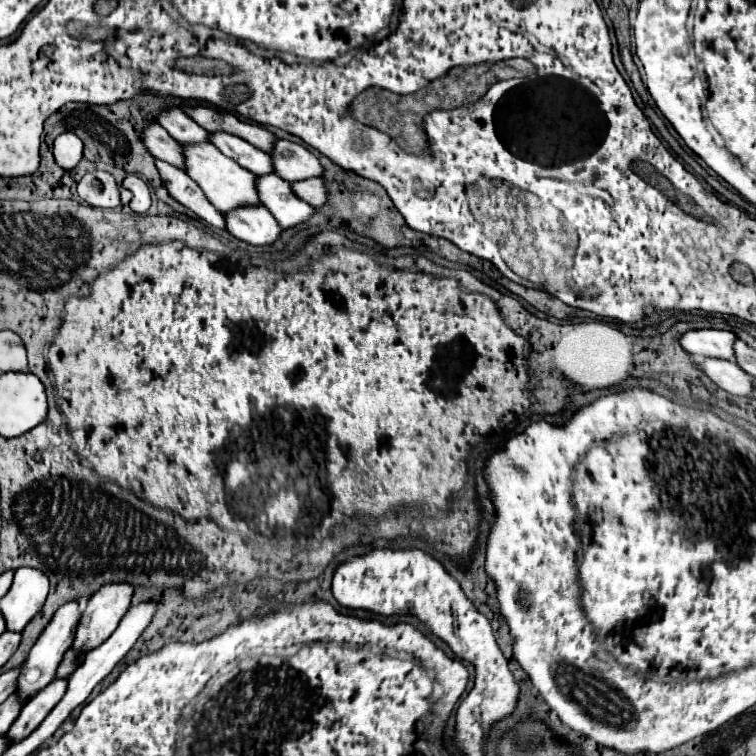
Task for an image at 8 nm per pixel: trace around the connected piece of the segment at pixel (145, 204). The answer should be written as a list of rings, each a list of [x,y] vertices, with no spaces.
[[[129,175],[123,181],[123,187],[129,189],[133,193],[133,201],[131,201],[131,209],[135,213],[145,213],[151,205],[151,197],[149,197],[149,189],[147,185],[137,177],[137,175]]]

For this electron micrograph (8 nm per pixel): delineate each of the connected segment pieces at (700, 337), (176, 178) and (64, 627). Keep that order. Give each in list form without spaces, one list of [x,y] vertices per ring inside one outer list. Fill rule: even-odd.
[[[699,329],[687,331],[681,337],[681,345],[687,353],[697,357],[715,357],[715,359],[735,359],[733,345],[737,335],[731,331],[717,331],[717,329]]]
[[[157,161],[157,169],[161,173],[161,179],[165,181],[171,197],[175,197],[181,205],[197,213],[201,219],[205,219],[209,225],[225,229],[225,215],[211,205],[211,201],[205,197],[203,189],[197,187],[195,181],[189,181],[189,175],[185,171],[165,165],[165,161]]]
[[[77,599],[77,601],[67,601],[65,605],[61,605],[57,609],[57,613],[53,615],[53,619],[47,623],[47,627],[43,629],[41,637],[37,639],[37,643],[33,645],[33,649],[29,651],[29,657],[23,663],[23,673],[19,677],[19,687],[17,693],[23,699],[31,699],[37,691],[41,691],[43,687],[47,687],[53,681],[53,673],[57,669],[57,665],[61,663],[63,653],[73,645],[75,641],[75,631],[81,619],[81,613],[85,609],[85,599]]]

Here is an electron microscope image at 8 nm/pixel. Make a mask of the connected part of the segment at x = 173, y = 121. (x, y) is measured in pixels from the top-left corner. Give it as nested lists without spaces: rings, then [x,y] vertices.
[[[169,109],[159,115],[159,125],[169,131],[179,143],[183,145],[199,145],[199,143],[211,143],[211,133],[197,125],[185,111],[181,109]]]

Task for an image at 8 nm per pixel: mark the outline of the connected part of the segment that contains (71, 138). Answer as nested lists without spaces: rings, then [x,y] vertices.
[[[61,133],[61,137],[55,139],[55,145],[53,145],[53,155],[55,155],[55,161],[61,169],[69,171],[73,169],[81,157],[83,157],[83,143],[81,139],[75,135],[75,133]]]

